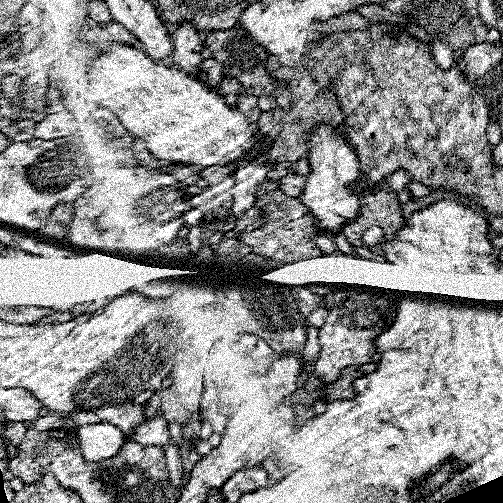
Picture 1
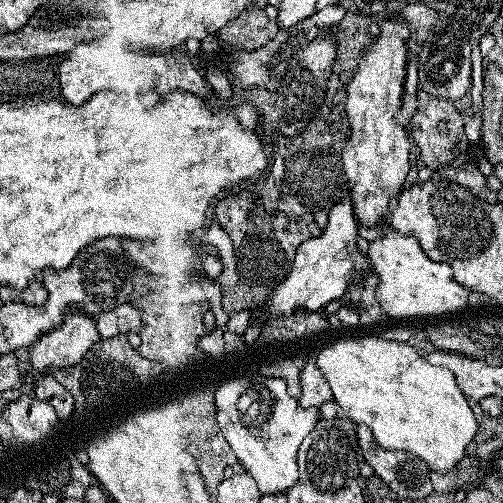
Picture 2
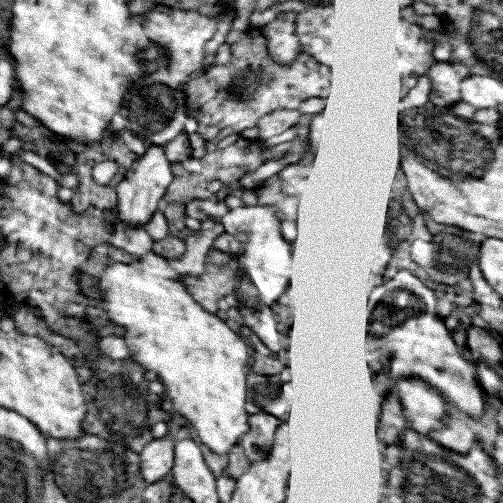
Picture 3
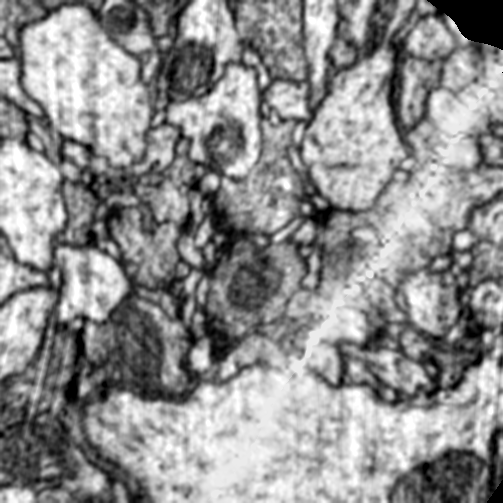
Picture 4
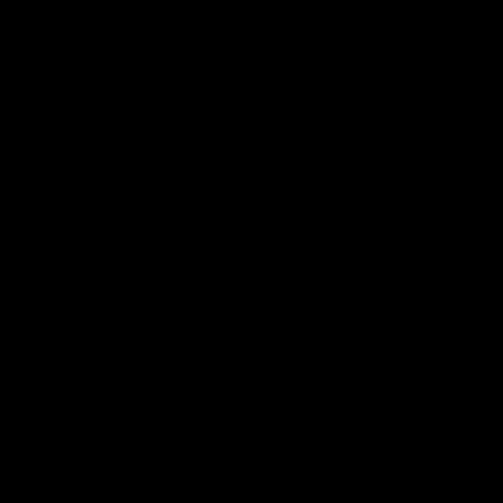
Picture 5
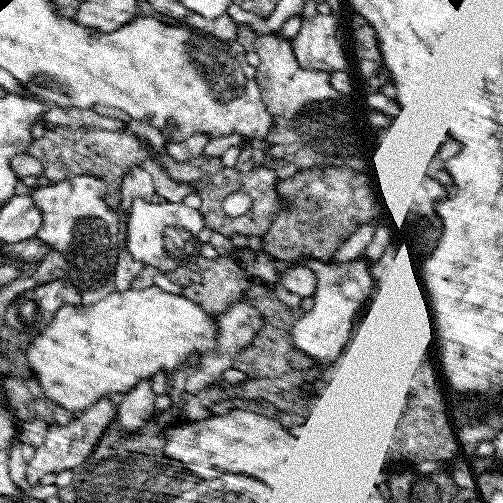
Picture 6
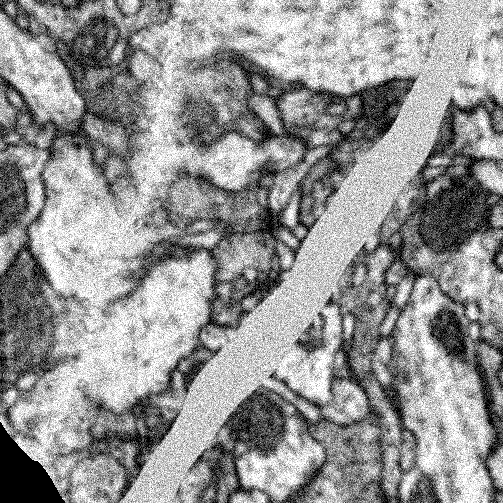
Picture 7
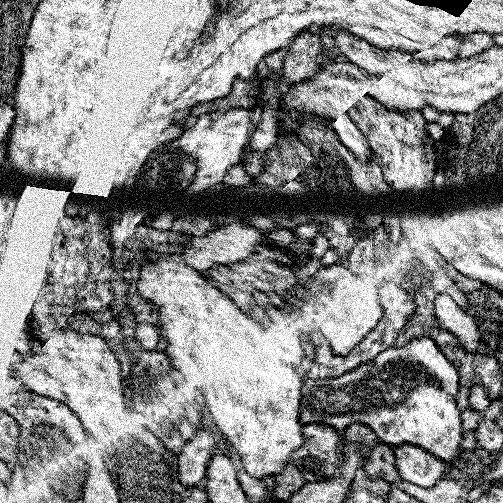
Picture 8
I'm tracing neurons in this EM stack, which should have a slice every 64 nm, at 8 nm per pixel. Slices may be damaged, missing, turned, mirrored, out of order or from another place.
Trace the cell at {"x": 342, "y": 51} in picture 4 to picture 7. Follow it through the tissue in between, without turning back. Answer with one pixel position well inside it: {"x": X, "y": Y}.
{"x": 408, "y": 459}

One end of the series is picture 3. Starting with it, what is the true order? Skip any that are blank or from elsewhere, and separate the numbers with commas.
3, 8, 1, 6, 7, 2, 4

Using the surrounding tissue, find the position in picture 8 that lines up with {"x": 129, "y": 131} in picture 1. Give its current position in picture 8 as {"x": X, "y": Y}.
{"x": 300, "y": 385}

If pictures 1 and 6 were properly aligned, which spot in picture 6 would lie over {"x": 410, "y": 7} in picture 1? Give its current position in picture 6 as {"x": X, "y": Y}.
{"x": 402, "y": 491}

